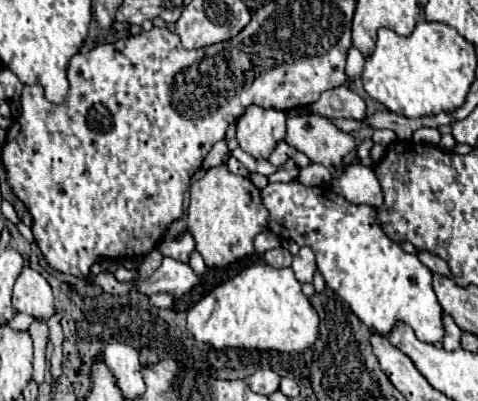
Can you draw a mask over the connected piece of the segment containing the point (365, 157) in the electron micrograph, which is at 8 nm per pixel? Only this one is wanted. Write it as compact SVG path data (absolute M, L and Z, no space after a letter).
M368 138L362 142L360 146L357 147L356 154L359 158L360 162L367 166L372 168L374 165L374 162L372 161L370 157L370 149L373 147L374 142L371 138Z

